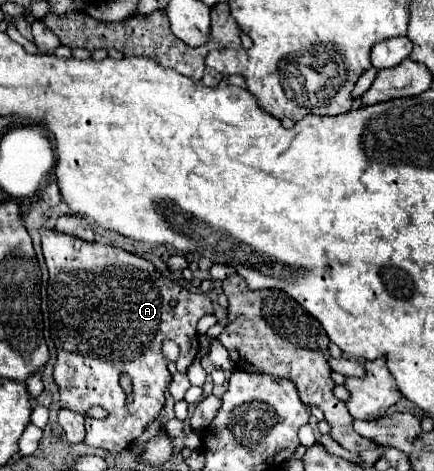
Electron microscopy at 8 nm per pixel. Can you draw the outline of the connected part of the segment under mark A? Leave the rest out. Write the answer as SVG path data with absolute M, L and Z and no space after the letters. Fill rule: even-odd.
M43 230L41 232L41 244L43 244L43 256L45 256L45 262L47 262L47 270L49 270L49 312L51 312L51 338L55 342L55 348L57 348L57 362L53 366L53 376L55 376L55 382L59 386L59 394L61 394L61 408L69 408L73 412L79 412L85 416L85 444L89 446L97 446L97 448L105 448L109 452L119 452L123 448L127 448L137 436L141 436L141 432L159 416L163 404L165 404L165 390L169 388L171 384L171 372L167 368L169 360L167 356L163 354L161 346L165 340L173 340L179 344L181 352L179 352L179 358L175 362L177 366L177 372L185 374L185 370L189 368L189 364L193 362L193 358L197 356L197 350L199 350L199 334L197 334L197 320L205 314L213 314L213 304L207 296L203 294L195 294L195 292L189 292L177 284L173 284L167 276L163 276L151 262L135 256L135 254L129 254L121 248L113 248L113 246L105 246L105 244L95 244L95 242L85 242L85 240L79 240L75 236L69 236L69 234L61 234L61 232L55 232L55 230ZM93 406L101 406L103 410L107 410L107 418L91 418L87 416L87 412L93 408Z

